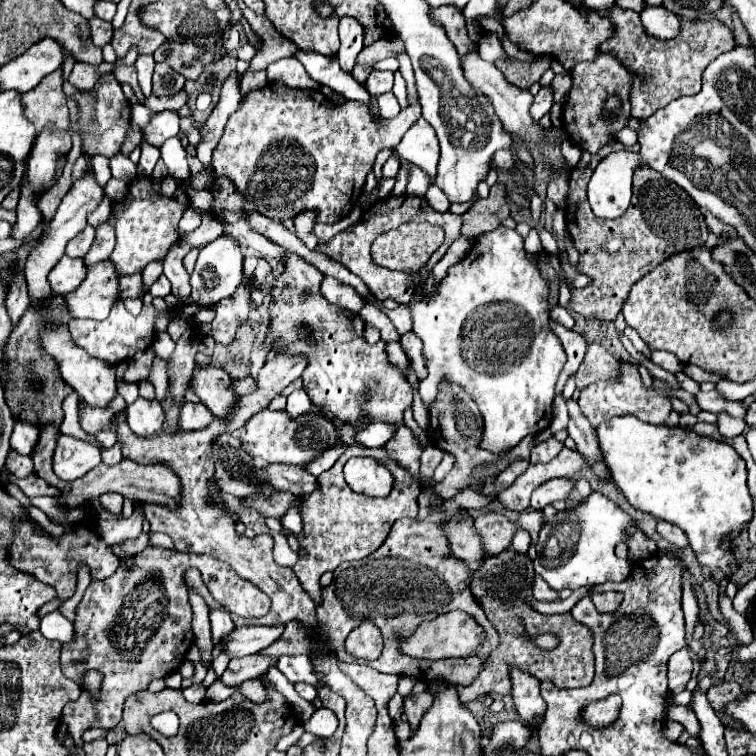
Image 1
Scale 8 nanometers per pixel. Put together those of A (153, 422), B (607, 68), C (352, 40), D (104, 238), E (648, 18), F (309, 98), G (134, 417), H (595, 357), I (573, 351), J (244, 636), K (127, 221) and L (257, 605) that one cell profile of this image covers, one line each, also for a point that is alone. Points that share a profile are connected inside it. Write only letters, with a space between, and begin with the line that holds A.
A G
B
C
D
E
F
H
I
J
K
L

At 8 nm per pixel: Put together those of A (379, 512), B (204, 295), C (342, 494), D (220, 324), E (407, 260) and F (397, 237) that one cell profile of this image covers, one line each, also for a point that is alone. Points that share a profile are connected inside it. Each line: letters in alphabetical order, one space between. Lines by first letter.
A C
B
D
E F

